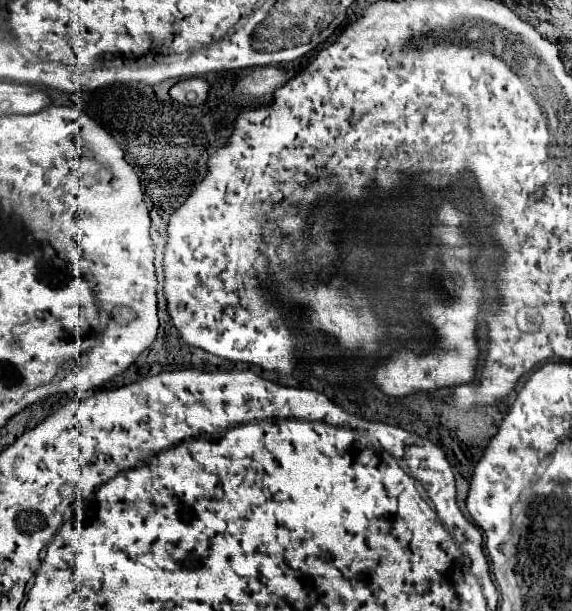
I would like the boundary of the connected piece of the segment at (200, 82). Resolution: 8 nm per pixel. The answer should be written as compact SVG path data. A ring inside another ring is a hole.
M191 77L191 79L183 79L179 83L175 83L169 91L169 95L181 103L181 105L189 105L189 107L197 107L201 103L207 101L209 97L209 89L211 85L205 79L199 77Z

